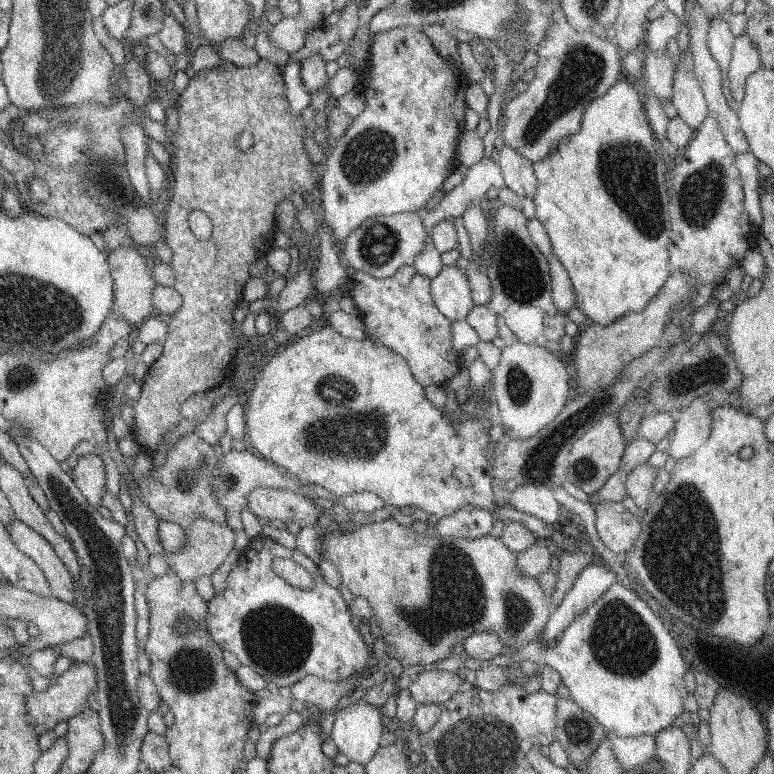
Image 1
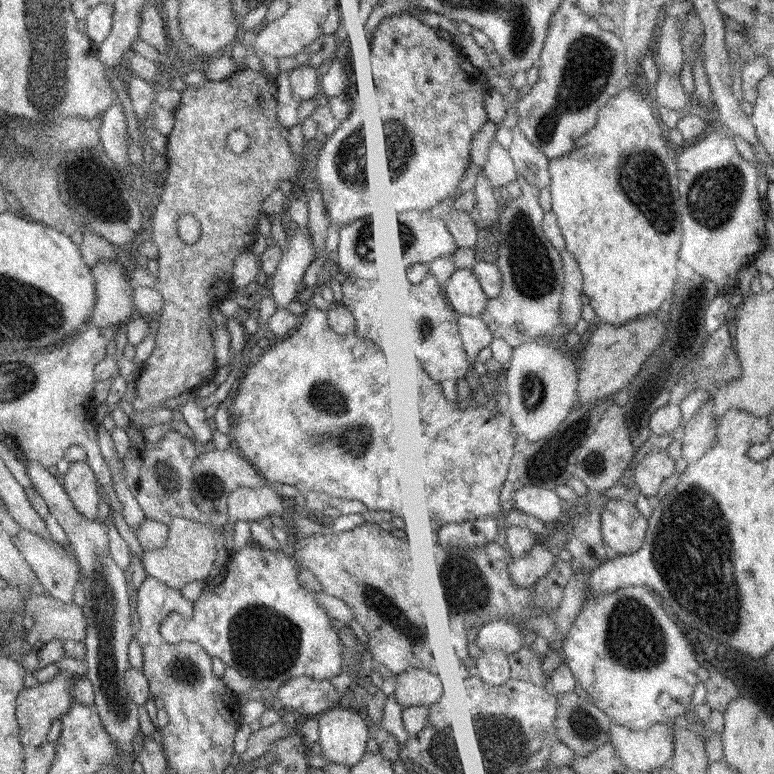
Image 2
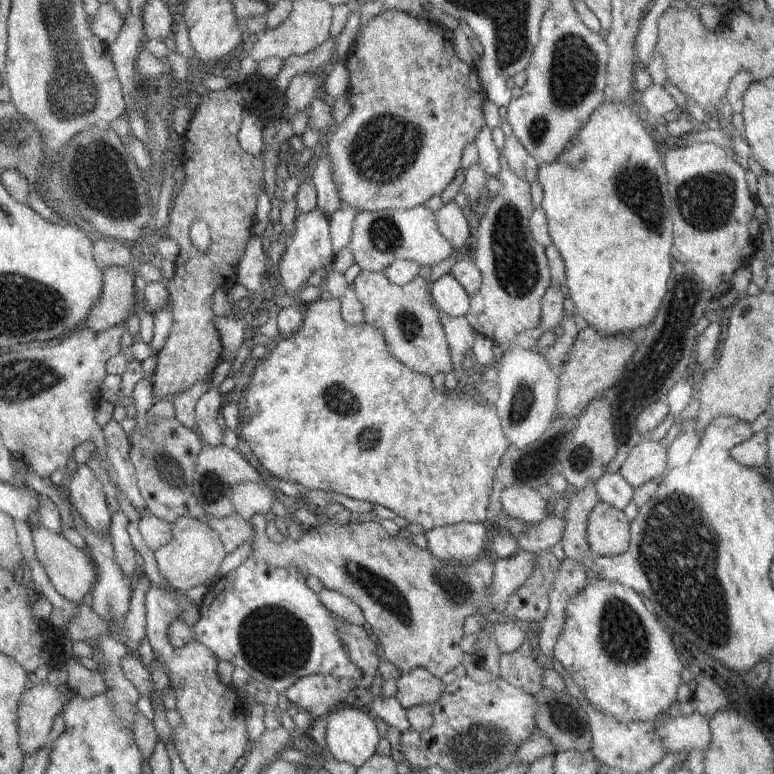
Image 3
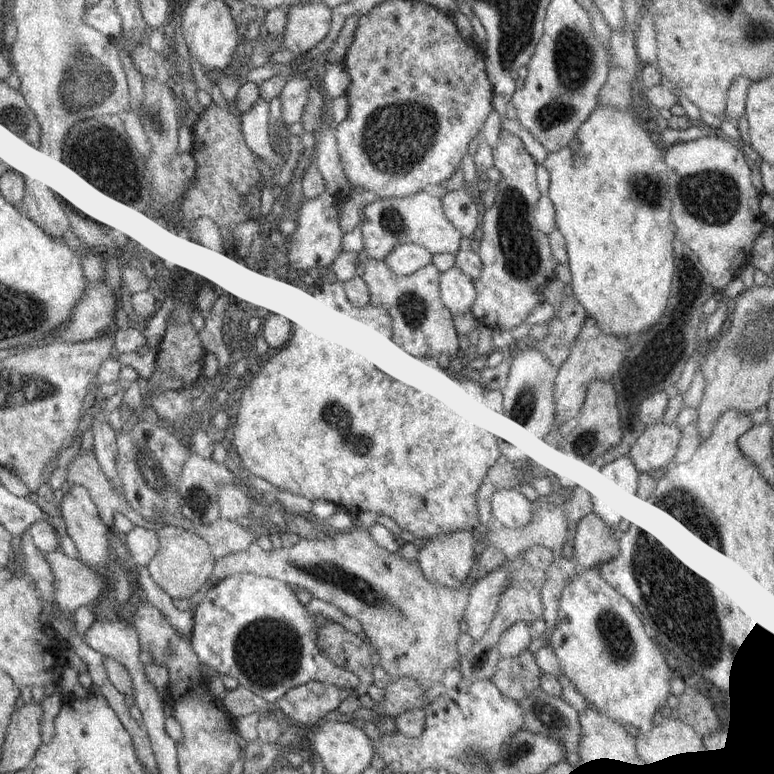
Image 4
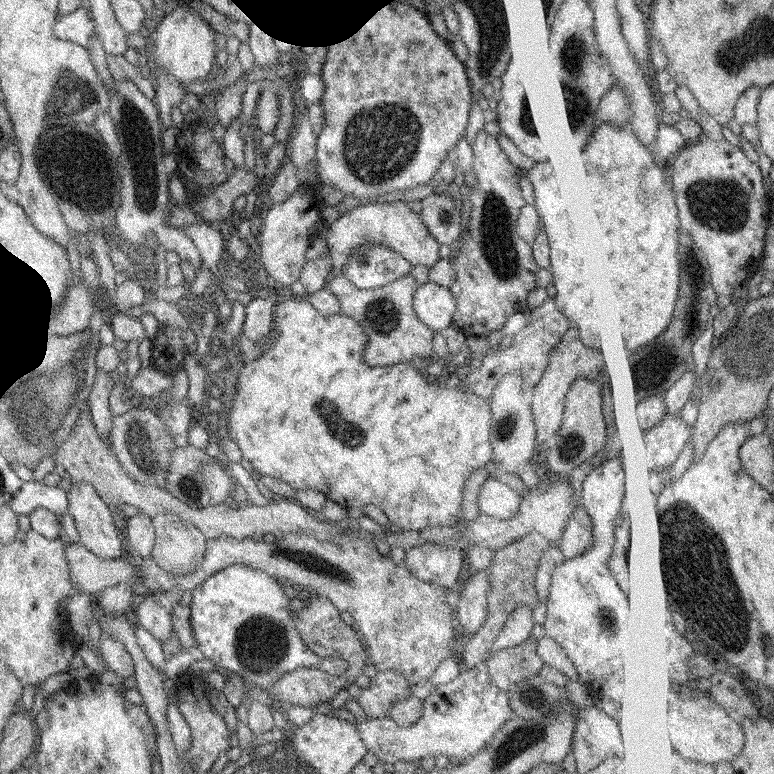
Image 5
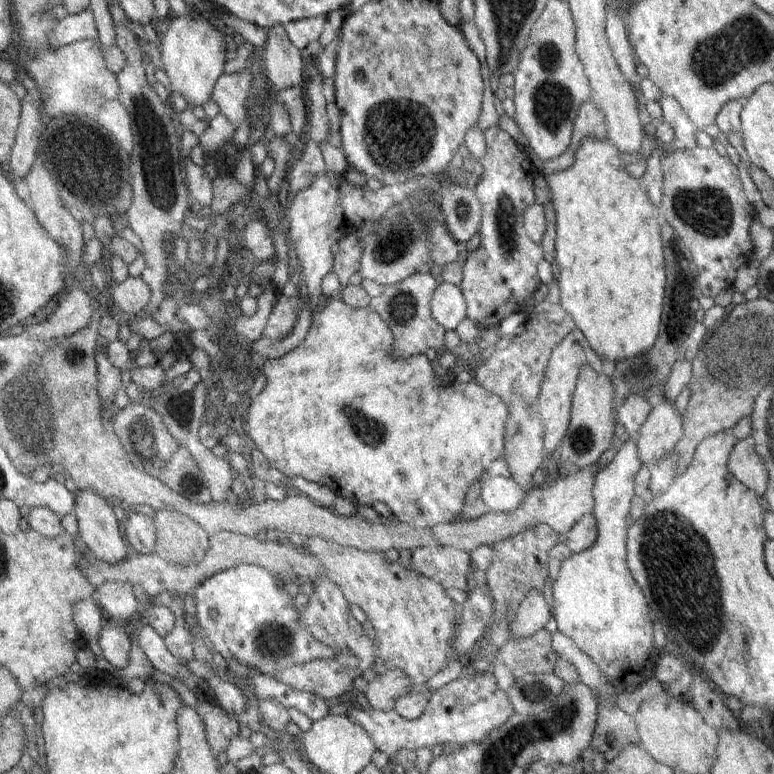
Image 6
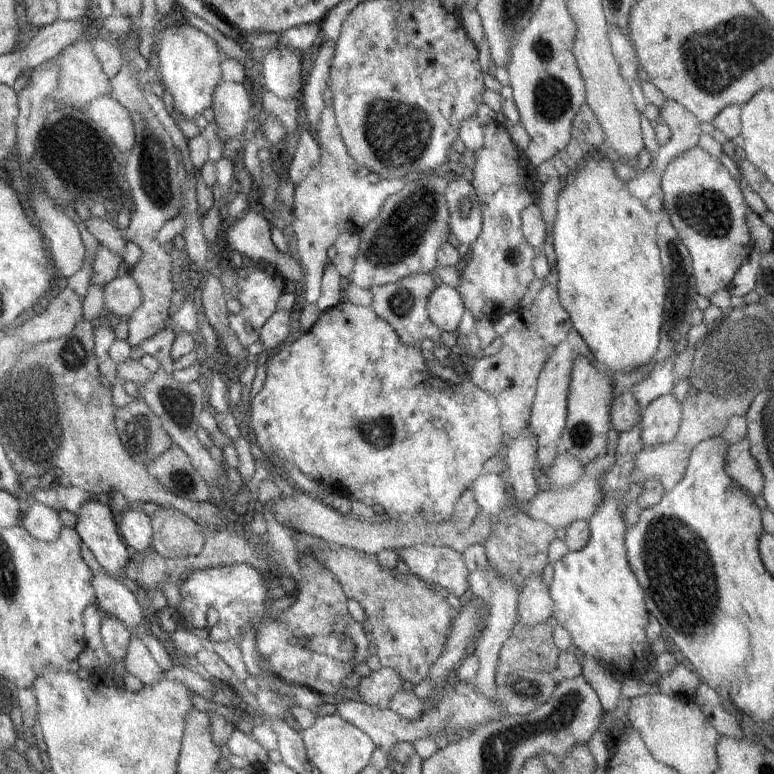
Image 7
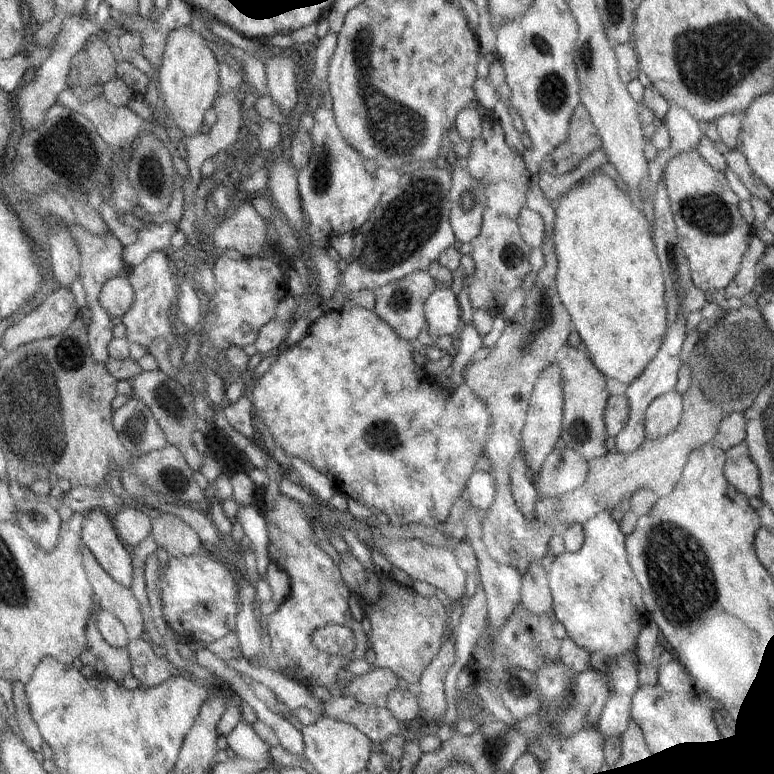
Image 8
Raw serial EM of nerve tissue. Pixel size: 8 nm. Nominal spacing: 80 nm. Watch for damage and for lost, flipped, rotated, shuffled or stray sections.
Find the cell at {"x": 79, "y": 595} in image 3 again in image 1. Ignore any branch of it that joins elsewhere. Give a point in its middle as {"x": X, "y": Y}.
{"x": 35, "y": 547}

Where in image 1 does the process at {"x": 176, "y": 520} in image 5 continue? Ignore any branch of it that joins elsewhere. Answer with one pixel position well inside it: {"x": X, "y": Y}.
{"x": 208, "y": 545}

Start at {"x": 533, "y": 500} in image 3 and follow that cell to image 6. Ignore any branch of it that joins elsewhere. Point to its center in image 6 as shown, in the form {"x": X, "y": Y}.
{"x": 501, "y": 494}

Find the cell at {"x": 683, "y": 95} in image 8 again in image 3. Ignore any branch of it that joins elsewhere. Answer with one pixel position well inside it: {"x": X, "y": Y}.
{"x": 701, "y": 62}

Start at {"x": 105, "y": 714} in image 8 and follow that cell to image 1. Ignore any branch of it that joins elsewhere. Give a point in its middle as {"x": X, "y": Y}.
{"x": 84, "y": 738}

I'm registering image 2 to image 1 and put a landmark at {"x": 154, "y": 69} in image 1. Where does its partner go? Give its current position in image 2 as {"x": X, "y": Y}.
{"x": 142, "y": 71}

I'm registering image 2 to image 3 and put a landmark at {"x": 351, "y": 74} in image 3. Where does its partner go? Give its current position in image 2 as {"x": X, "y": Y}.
{"x": 345, "y": 75}

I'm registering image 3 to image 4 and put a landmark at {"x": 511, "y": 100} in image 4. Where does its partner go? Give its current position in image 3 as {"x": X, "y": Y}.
{"x": 506, "y": 109}

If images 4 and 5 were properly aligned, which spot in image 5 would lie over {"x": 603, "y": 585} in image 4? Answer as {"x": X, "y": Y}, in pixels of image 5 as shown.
{"x": 596, "y": 577}

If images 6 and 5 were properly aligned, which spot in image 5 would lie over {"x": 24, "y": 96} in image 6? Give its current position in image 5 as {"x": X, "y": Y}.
{"x": 10, "y": 98}

